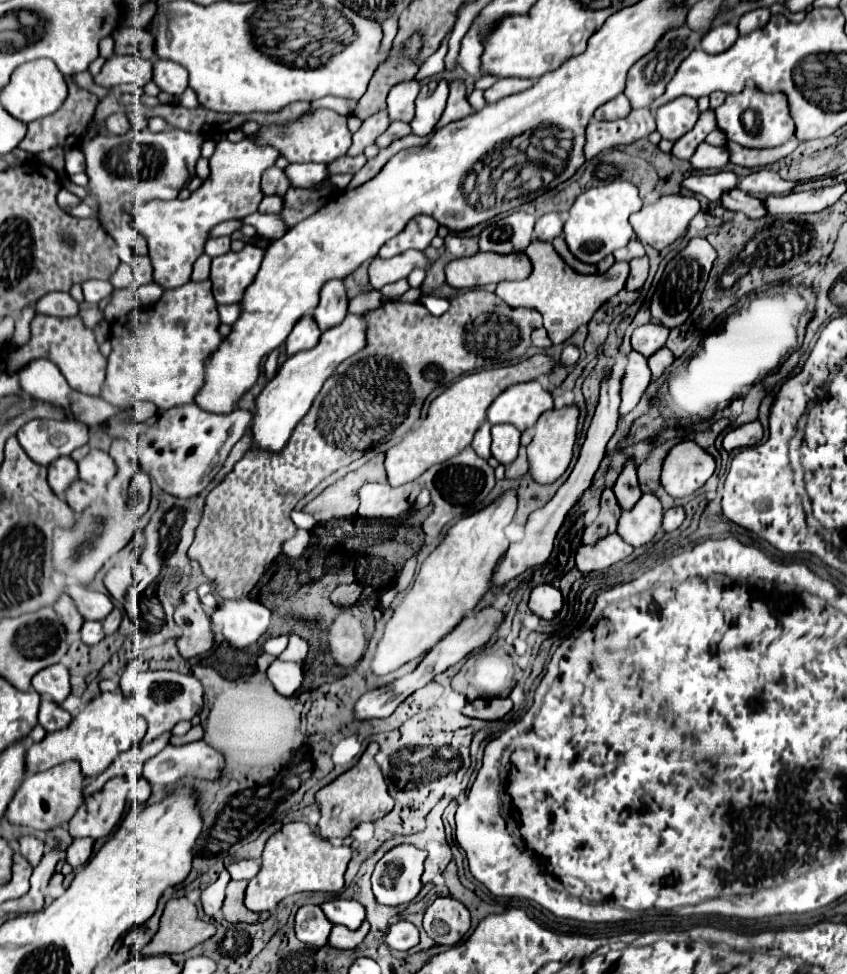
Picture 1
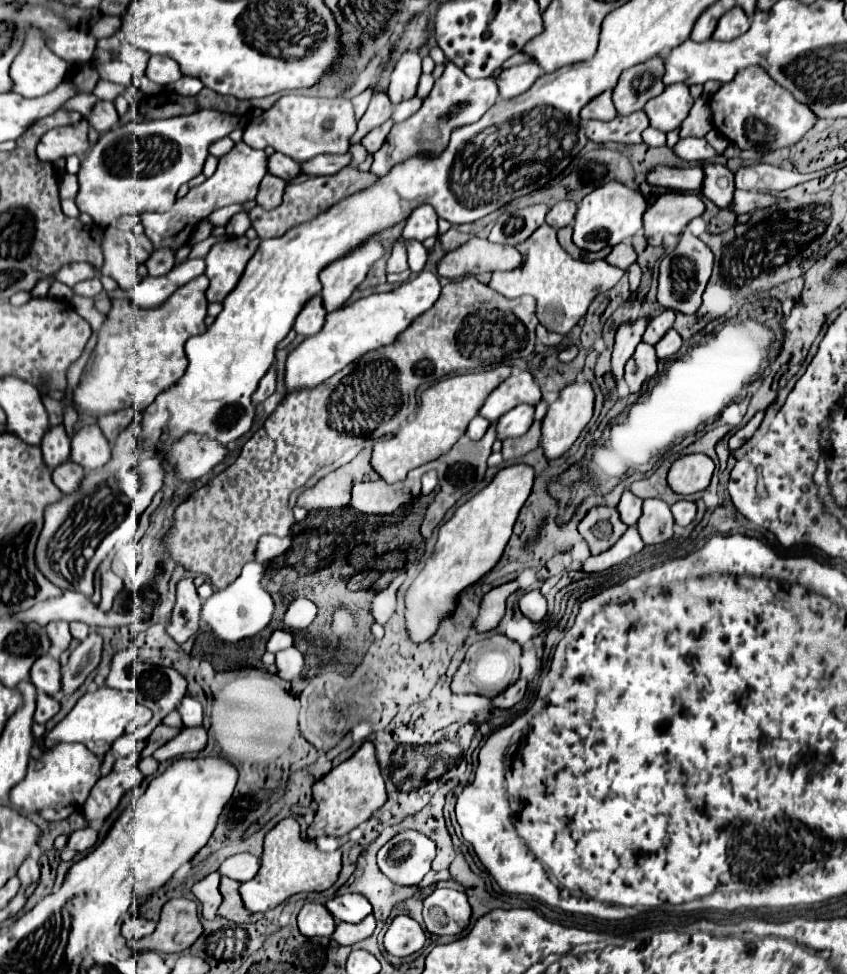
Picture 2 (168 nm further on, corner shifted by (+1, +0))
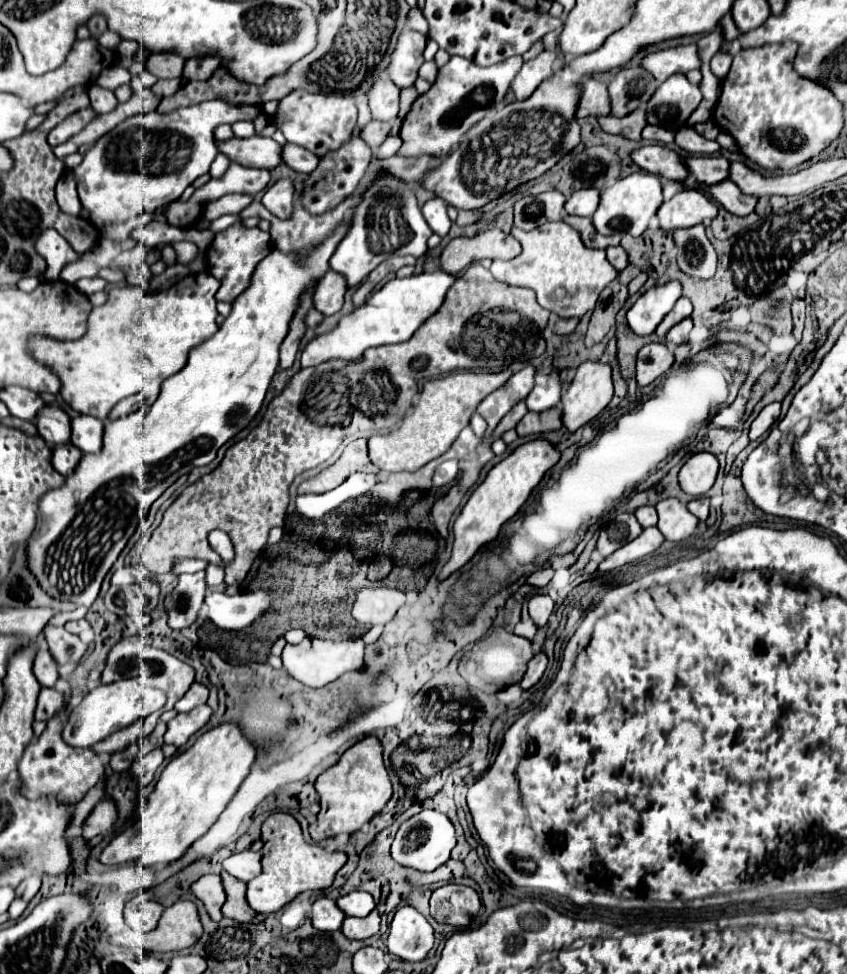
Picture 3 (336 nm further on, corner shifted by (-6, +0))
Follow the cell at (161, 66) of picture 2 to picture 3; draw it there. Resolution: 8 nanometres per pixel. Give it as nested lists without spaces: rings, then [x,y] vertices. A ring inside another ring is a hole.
[[[154,52],[148,60],[146,60],[146,68],[156,76],[156,78],[180,78],[182,76],[182,66],[184,66],[184,58],[178,54],[170,54],[170,52]],[[174,66],[174,74],[170,74]]]

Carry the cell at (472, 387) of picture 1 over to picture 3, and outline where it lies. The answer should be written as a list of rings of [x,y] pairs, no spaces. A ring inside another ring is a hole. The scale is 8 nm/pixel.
[[[470,370],[456,371],[440,380],[426,382],[420,394],[420,402],[406,414],[402,426],[394,428],[388,434],[370,436],[368,452],[372,464],[386,472],[414,472],[430,460],[442,456],[454,444],[462,428],[470,424],[470,418],[476,412],[478,404],[496,388],[500,388],[510,376],[512,370],[502,370],[498,374]]]

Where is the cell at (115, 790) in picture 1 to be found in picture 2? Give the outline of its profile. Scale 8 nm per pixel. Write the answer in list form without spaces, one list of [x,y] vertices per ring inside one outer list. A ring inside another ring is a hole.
[[[141,754],[119,758],[111,774],[99,778],[83,806],[87,820],[105,820],[117,808],[121,796],[141,784],[143,774],[139,770],[139,760]]]

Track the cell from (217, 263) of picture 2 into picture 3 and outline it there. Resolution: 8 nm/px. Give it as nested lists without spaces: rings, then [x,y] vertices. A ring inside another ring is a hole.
[[[234,224],[224,232],[218,232],[212,240],[206,256],[208,256],[208,270],[210,274],[220,282],[220,290],[216,292],[216,300],[234,302],[238,294],[246,290],[250,284],[250,276],[256,268],[256,264],[272,250],[270,246],[270,234],[262,232],[258,228],[242,228],[242,224]]]

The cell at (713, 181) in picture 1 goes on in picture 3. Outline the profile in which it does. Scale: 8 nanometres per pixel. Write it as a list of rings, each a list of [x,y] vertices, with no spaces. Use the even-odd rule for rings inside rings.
[[[644,146],[632,154],[632,160],[648,174],[656,174],[676,182],[684,182],[688,178],[684,160],[666,146]]]

